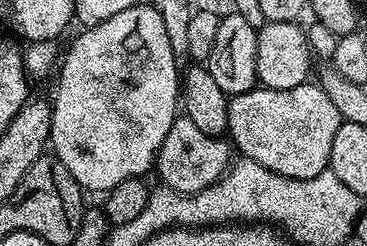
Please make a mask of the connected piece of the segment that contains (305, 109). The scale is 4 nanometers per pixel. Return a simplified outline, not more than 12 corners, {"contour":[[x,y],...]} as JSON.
{"contour":[[317,83],[229,99],[242,158],[291,179],[329,168],[342,123]]}

